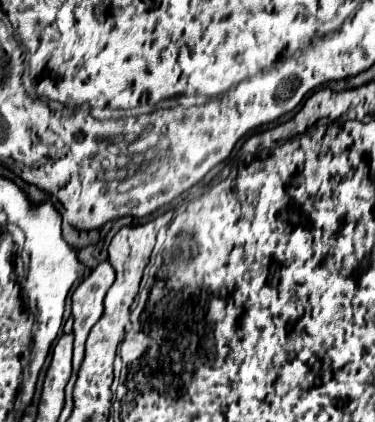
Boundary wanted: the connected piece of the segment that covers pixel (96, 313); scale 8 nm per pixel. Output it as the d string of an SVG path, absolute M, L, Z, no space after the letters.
M108 261L100 263L72 293L74 317L74 371L84 359L84 343L90 329L98 323L104 311L104 297L114 283L114 269Z

